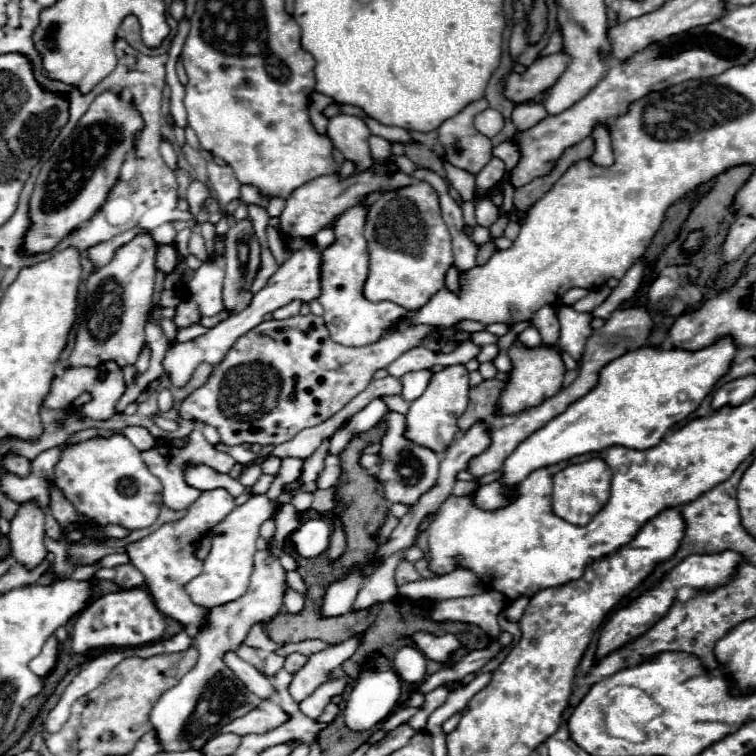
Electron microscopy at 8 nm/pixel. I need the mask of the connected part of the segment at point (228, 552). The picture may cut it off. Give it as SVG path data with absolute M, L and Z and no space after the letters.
M253 495L247 503L235 507L225 517L225 521L217 523L211 529L209 533L211 551L203 561L203 571L193 581L189 581L189 585L185 585L185 591L189 593L195 605L209 609L233 601L245 593L253 571L253 553L257 551L259 543L259 527L269 517L271 517L271 501L267 499L267 495Z

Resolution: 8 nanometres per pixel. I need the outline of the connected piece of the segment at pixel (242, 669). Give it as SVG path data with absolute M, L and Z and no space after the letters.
M227 653L225 655L225 665L245 683L245 687L249 691L253 691L257 697L261 699L271 699L275 695L275 689L271 685L271 679L267 675L263 675L261 671L257 671L253 665L249 665L247 661L239 659L235 653Z

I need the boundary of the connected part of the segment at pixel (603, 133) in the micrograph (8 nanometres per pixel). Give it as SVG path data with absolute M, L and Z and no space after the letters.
M597 125L593 129L593 139L595 139L595 153L593 153L591 161L601 167L613 165L615 159L613 159L613 151L611 151L611 139L609 139L605 125Z

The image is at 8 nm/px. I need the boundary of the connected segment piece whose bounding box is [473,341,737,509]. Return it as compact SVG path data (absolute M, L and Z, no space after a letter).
M721 341L721 345L709 345L709 349L697 349L697 353L681 353L681 349L663 349L663 347L641 347L635 351L627 351L625 355L617 357L609 365L603 367L599 373L599 383L595 389L591 389L585 397L575 401L573 405L567 407L565 413L557 415L553 421L549 421L545 427L529 435L505 461L501 469L501 479L489 483L489 485L479 485L475 491L475 503L483 509L497 509L507 505L507 497L503 495L503 487L513 487L521 479L525 479L531 471L547 465L555 465L561 461L567 461L577 455L585 453L595 453L613 445L623 445L631 449L651 449L653 445L659 445L659 441L665 437L669 429L673 429L677 423L689 419L705 395L711 393L711 389L717 385L721 377L725 377L725 369L733 363L737 355L737 349L729 345L729 341Z

